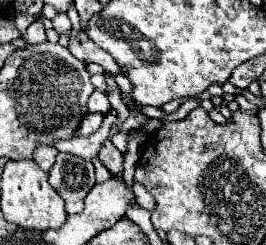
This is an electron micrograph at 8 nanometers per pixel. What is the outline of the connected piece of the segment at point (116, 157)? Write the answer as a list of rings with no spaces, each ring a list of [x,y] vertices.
[[[110,139],[104,141],[104,145],[102,145],[100,153],[98,153],[98,159],[100,159],[100,163],[102,163],[110,173],[120,173],[120,171],[122,171],[122,161],[124,161],[124,157],[122,157],[122,153],[110,143]]]

